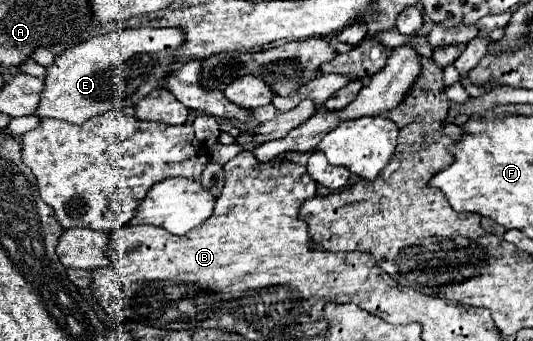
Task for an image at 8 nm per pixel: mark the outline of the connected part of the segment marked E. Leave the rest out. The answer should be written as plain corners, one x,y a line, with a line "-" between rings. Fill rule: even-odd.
180,28
114,30
76,44
46,68
36,116
40,120
56,118
70,124
84,124
88,118
106,110
136,106
150,90
162,86
166,74
182,66
174,60
178,46
182,46

